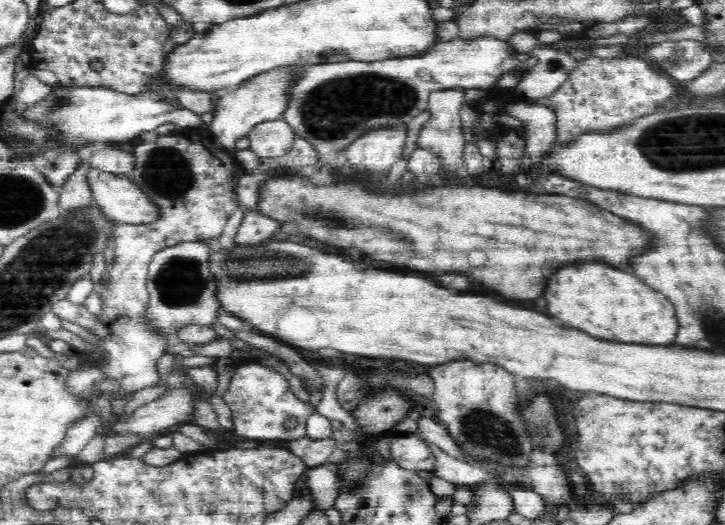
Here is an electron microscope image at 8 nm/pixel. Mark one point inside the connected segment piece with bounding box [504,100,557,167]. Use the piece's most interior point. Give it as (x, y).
(539, 121)

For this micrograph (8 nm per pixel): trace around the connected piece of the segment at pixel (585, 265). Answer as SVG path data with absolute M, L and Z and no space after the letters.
M582 262L582 266L566 266L566 270L558 270L556 278L550 280L544 298L550 304L548 306L550 316L562 320L566 328L582 330L592 338L626 345L651 345L663 348L674 346L679 324L674 316L672 302L666 296L658 294L656 290L650 290L650 286L644 286L644 282L638 282L638 278L634 278L632 274L614 270L612 266L592 262Z

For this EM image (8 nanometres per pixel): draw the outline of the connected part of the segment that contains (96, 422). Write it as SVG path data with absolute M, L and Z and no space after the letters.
M99 412L90 414L88 418L70 425L64 440L54 449L51 458L68 456L68 458L75 460L86 444L94 438L94 435L98 435L96 429L104 426L104 424L101 424L102 422L98 414Z

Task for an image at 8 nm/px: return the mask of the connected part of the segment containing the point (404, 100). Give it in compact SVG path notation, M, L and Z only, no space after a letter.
M482 35L469 41L456 36L445 43L437 43L428 52L418 57L386 58L374 62L342 61L334 64L318 64L306 66L306 78L294 86L293 100L289 109L281 118L292 126L294 133L314 145L318 151L318 162L306 170L298 170L299 175L312 175L317 168L325 163L325 156L331 152L337 154L358 139L360 135L377 127L390 127L391 124L408 123L420 112L426 111L429 98L438 90L460 89L490 89L502 78L502 74L518 68L514 47L509 40Z

